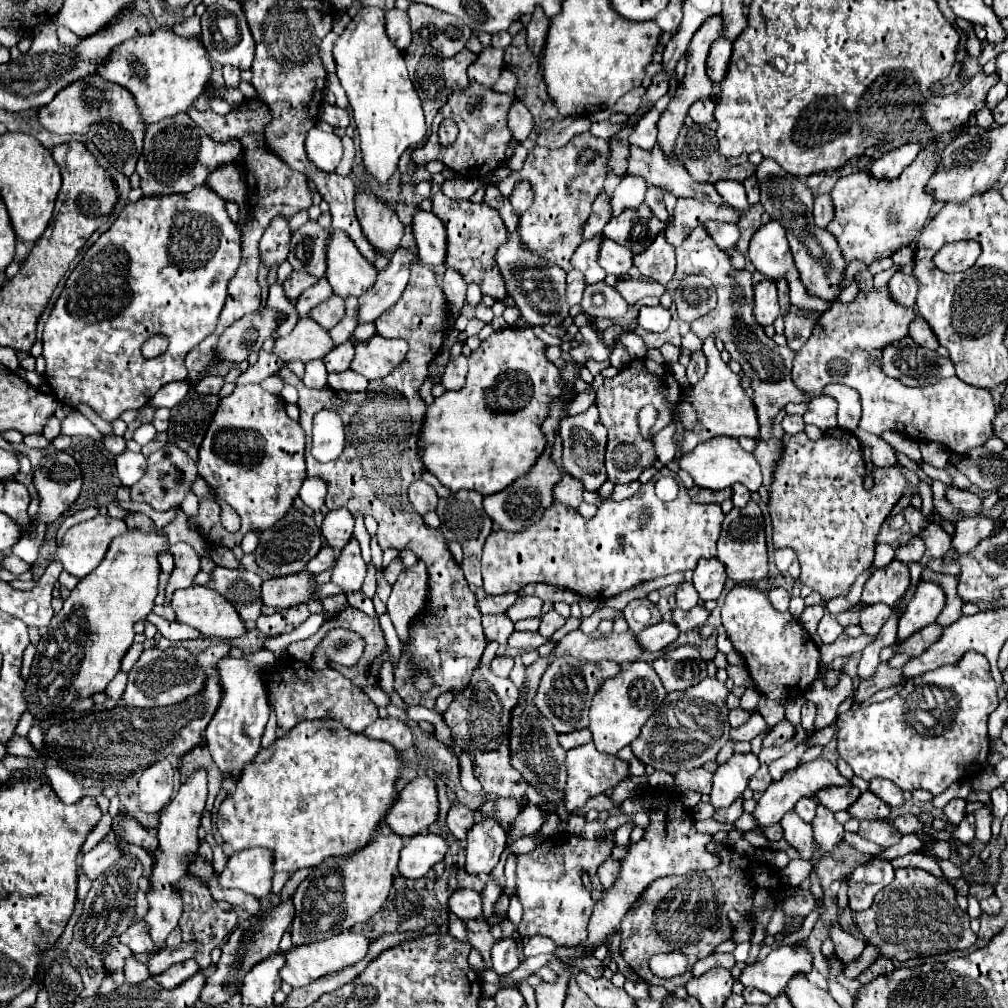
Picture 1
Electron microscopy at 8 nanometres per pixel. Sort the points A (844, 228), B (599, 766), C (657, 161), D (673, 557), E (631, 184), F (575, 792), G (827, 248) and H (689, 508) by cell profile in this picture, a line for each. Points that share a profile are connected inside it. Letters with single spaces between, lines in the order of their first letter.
A
B F
C
D H
E
G

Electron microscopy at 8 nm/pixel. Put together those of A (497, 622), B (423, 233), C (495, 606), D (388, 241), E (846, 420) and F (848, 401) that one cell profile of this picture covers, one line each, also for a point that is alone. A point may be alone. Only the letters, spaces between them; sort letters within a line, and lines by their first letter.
A
B
C
D
E F

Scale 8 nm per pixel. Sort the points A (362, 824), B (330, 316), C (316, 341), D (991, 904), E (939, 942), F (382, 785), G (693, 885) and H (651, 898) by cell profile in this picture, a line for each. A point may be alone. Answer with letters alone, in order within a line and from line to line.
A F
B
C
D
E
G H

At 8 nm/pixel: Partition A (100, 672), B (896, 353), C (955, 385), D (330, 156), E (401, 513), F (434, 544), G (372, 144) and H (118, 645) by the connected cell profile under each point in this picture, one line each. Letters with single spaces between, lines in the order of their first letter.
A H
B
C
D
E F
G

